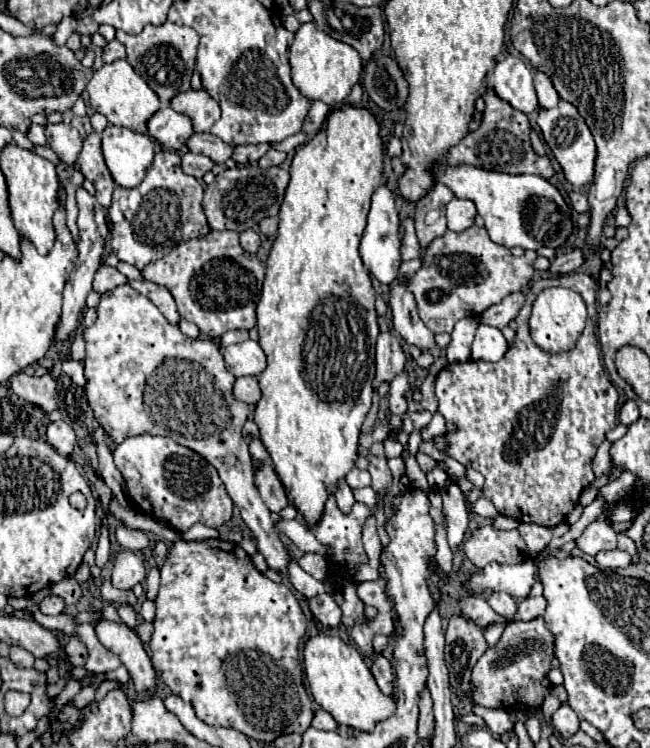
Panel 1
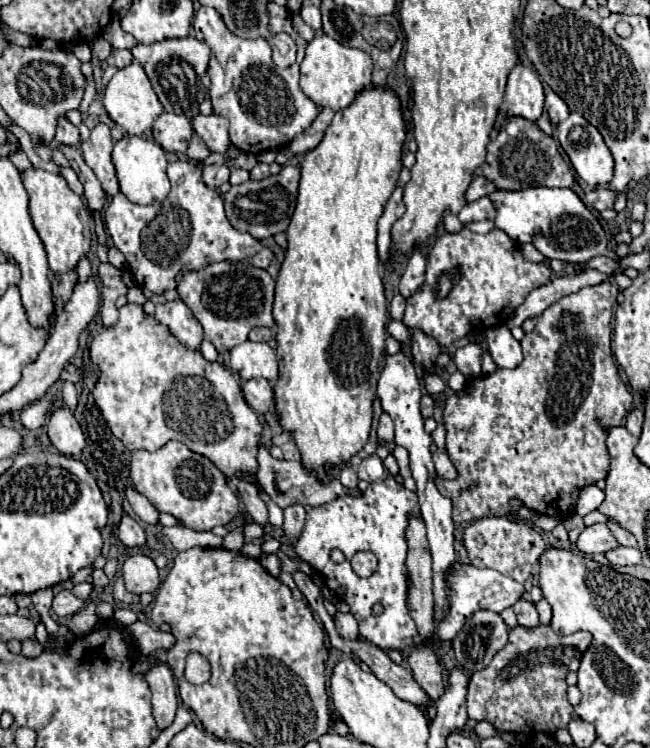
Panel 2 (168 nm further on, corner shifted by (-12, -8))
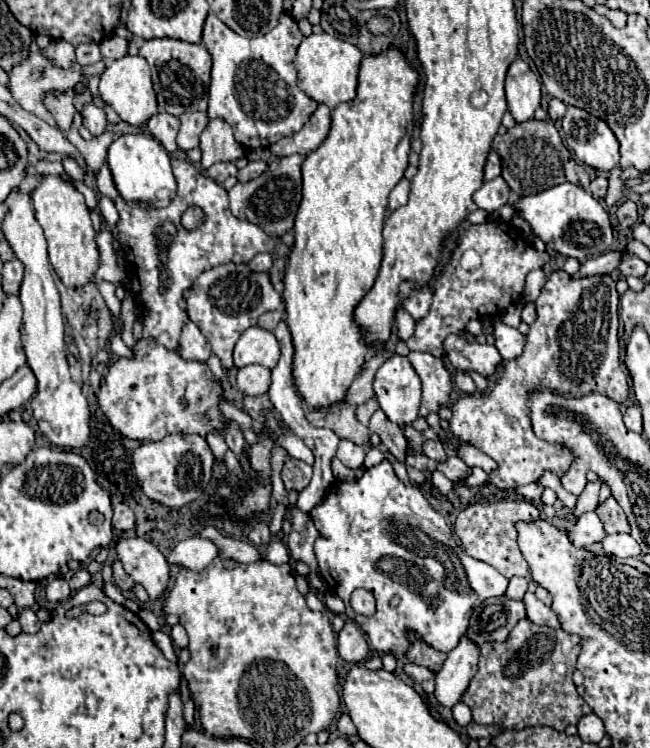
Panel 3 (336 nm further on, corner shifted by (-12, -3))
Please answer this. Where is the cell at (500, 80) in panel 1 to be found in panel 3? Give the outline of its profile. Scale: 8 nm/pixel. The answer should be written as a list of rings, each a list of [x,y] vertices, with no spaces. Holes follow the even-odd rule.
[[[514,60],[506,74],[505,94],[508,112],[516,122],[532,120],[534,110],[540,106],[542,78],[538,72],[532,72],[524,60]]]

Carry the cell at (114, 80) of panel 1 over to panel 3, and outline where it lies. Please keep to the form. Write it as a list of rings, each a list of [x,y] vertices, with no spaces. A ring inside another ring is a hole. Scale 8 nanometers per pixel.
[[[124,56],[108,64],[104,74],[100,76],[100,96],[104,98],[106,104],[110,104],[116,110],[120,120],[132,126],[146,124],[158,112],[156,94],[150,80],[150,68],[142,56]]]

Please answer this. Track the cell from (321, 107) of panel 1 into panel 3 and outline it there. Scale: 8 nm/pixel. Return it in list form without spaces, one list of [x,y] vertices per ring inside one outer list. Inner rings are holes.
[[[320,104],[318,110],[302,126],[300,132],[296,132],[292,136],[286,136],[280,142],[272,144],[270,152],[278,158],[292,156],[292,154],[304,154],[306,156],[322,144],[328,130],[330,130],[330,108],[326,104]]]

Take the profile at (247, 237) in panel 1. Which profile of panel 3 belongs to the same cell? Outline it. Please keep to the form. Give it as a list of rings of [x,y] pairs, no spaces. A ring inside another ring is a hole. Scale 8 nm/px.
[[[260,252],[260,254],[256,254],[256,256],[248,262],[248,266],[250,266],[254,272],[268,272],[268,270],[272,268],[272,254]]]

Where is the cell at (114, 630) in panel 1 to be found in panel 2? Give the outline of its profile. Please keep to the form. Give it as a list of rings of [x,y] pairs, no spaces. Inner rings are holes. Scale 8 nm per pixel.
[[[162,663],[154,665],[148,669],[148,685],[152,689],[152,709],[154,717],[160,729],[166,729],[172,725],[176,709],[178,709],[178,699],[176,699],[176,681],[172,671]]]

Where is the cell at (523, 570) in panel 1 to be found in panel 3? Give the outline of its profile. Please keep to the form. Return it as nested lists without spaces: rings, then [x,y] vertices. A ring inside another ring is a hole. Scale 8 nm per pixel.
[[[388,460],[366,470],[366,474],[356,482],[332,484],[326,498],[310,512],[310,518],[320,532],[320,538],[314,542],[314,552],[322,578],[326,580],[328,588],[344,600],[346,616],[362,626],[370,638],[370,644],[378,652],[406,654],[412,646],[408,630],[416,632],[428,646],[450,652],[464,636],[472,610],[486,598],[504,596],[508,588],[508,580],[496,568],[462,552],[462,548],[452,538],[452,530],[448,528],[446,520],[430,506],[420,486],[404,484],[394,474]],[[356,588],[366,588],[374,594],[374,616],[360,616],[352,610],[350,594]]]

